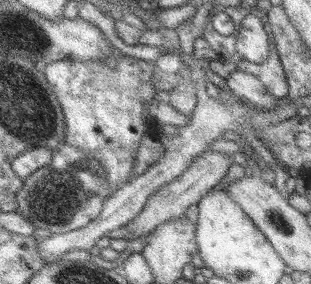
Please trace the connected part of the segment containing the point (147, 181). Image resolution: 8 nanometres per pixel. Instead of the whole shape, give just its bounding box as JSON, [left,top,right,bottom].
[36,91,289,264]

